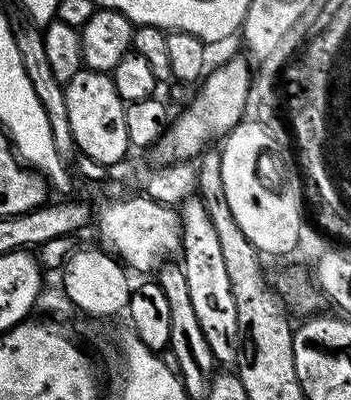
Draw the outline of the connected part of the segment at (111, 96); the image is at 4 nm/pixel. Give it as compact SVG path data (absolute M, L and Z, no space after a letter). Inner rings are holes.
M82 69L64 84L64 92L67 118L74 135L76 150L91 157L91 161L106 165L124 160L131 151L127 137L126 104L119 97L119 89L115 89L112 74Z

